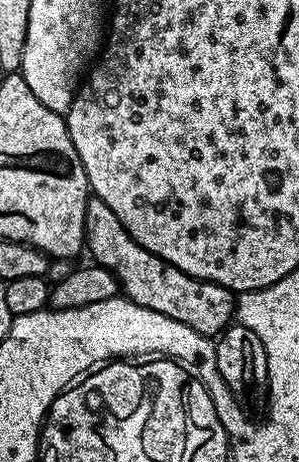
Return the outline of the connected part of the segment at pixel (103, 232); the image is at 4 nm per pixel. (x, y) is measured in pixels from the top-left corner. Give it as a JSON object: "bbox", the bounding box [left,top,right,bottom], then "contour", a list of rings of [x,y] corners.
{"bbox":[85,196,235,338],"contour":[[[90,196],[85,216],[85,249],[98,265],[107,267],[121,284],[121,293],[130,301],[139,303],[139,307],[147,307],[151,311],[159,311],[159,315],[167,315],[171,319],[179,319],[179,323],[187,323],[195,331],[205,337],[216,338],[225,332],[234,320],[235,294],[231,289],[224,289],[213,281],[204,281],[198,277],[179,271],[171,263],[167,263],[159,255],[147,251],[134,237],[127,227],[103,203],[103,199]]]}

